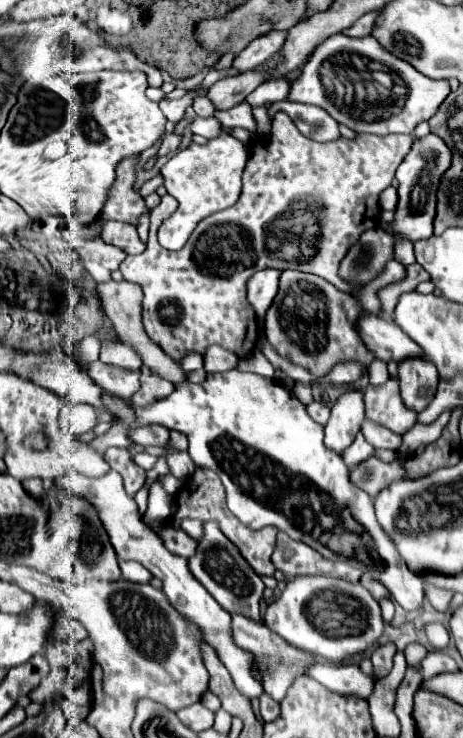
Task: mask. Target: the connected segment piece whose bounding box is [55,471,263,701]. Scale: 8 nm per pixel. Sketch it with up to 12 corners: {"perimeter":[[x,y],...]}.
{"perimeter":[[117,471],[55,483],[101,509],[119,559],[145,565],[249,701],[263,695],[231,615],[157,539]]}

